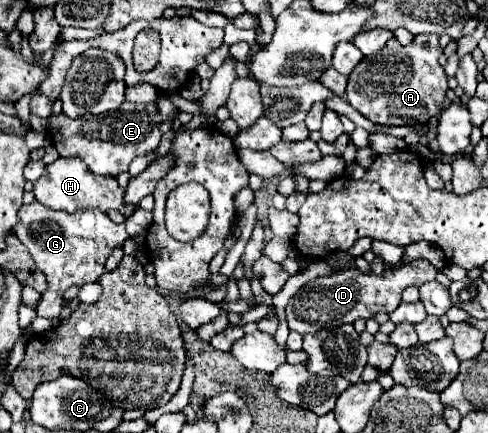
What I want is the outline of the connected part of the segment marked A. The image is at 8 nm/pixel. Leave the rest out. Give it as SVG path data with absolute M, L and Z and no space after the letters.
M418 34L408 46L402 46L392 38L386 42L382 52L366 56L348 76L348 102L374 124L426 124L442 110L448 92L444 68L438 64L440 54L442 46L438 44L438 34Z

